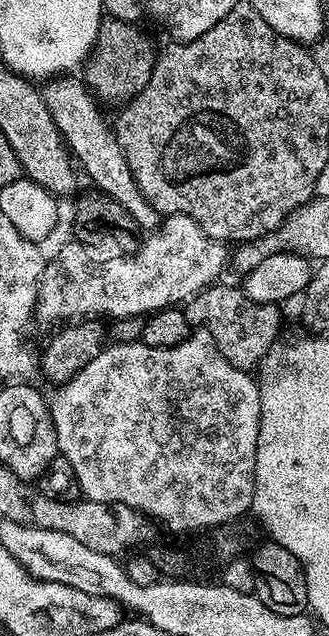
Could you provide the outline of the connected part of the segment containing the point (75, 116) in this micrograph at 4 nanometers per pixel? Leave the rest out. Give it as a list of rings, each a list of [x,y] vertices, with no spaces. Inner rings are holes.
[[[61,75],[47,82],[42,92],[46,111],[58,127],[68,144],[75,164],[93,181],[95,188],[126,207],[126,211],[135,219],[137,226],[144,231],[152,231],[161,224],[162,214],[142,195],[138,183],[128,166],[128,156],[118,143],[113,126],[100,114],[101,106],[83,80],[76,75]]]

